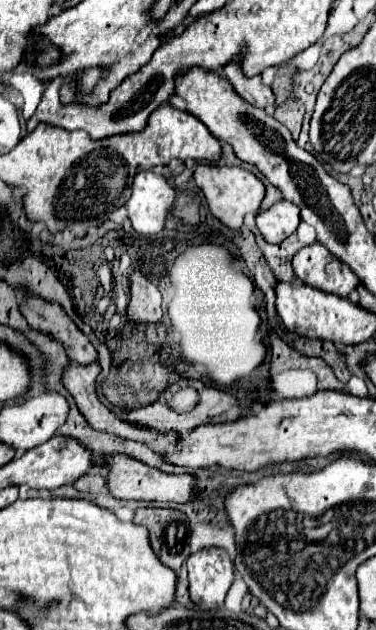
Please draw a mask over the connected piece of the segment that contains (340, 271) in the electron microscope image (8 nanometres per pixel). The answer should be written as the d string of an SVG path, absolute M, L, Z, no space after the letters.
M319 243L297 251L293 257L293 271L305 285L339 297L349 297L349 293L359 287L359 279L351 273L351 269Z

